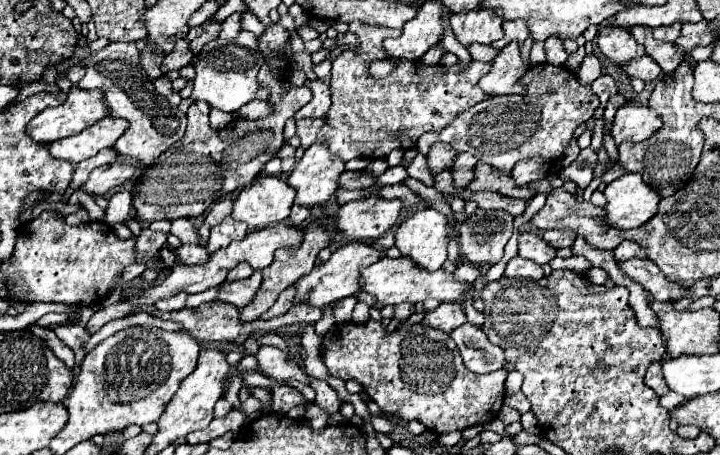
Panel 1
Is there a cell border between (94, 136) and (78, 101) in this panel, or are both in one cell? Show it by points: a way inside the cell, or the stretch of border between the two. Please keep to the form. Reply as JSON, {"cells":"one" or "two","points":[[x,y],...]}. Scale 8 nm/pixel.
{"cells":"two","points":[[48,144],[78,135],[86,128],[92,127],[92,124],[111,116]]}

